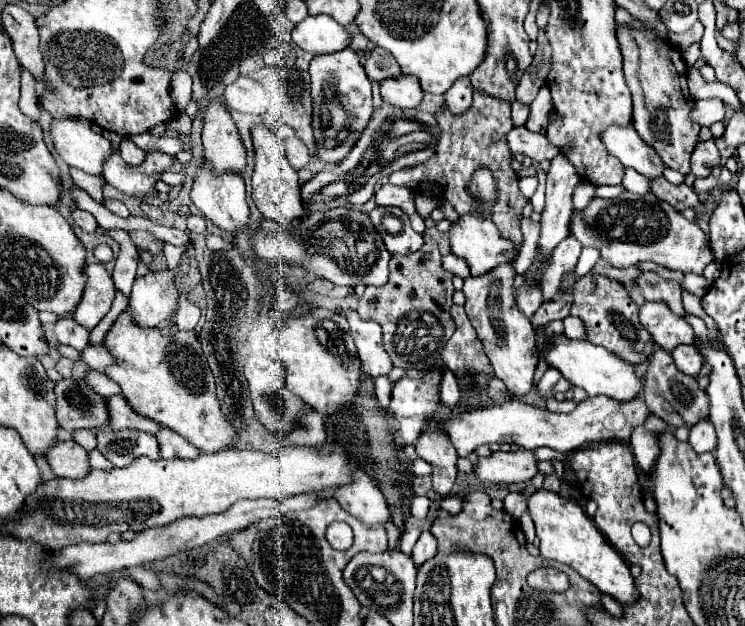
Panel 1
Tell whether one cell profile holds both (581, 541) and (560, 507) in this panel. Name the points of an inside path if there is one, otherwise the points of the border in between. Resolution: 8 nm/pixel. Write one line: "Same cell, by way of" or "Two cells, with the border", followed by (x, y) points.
Same cell, by way of (574, 543)

